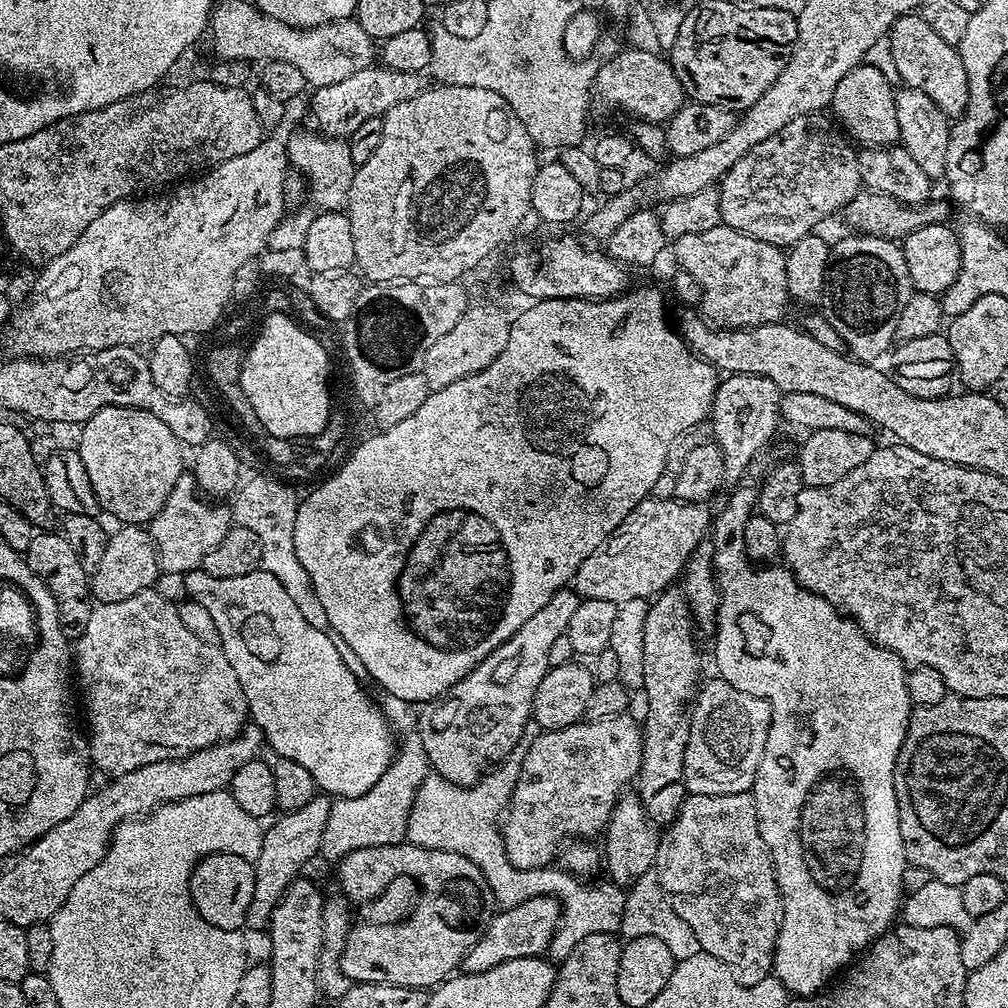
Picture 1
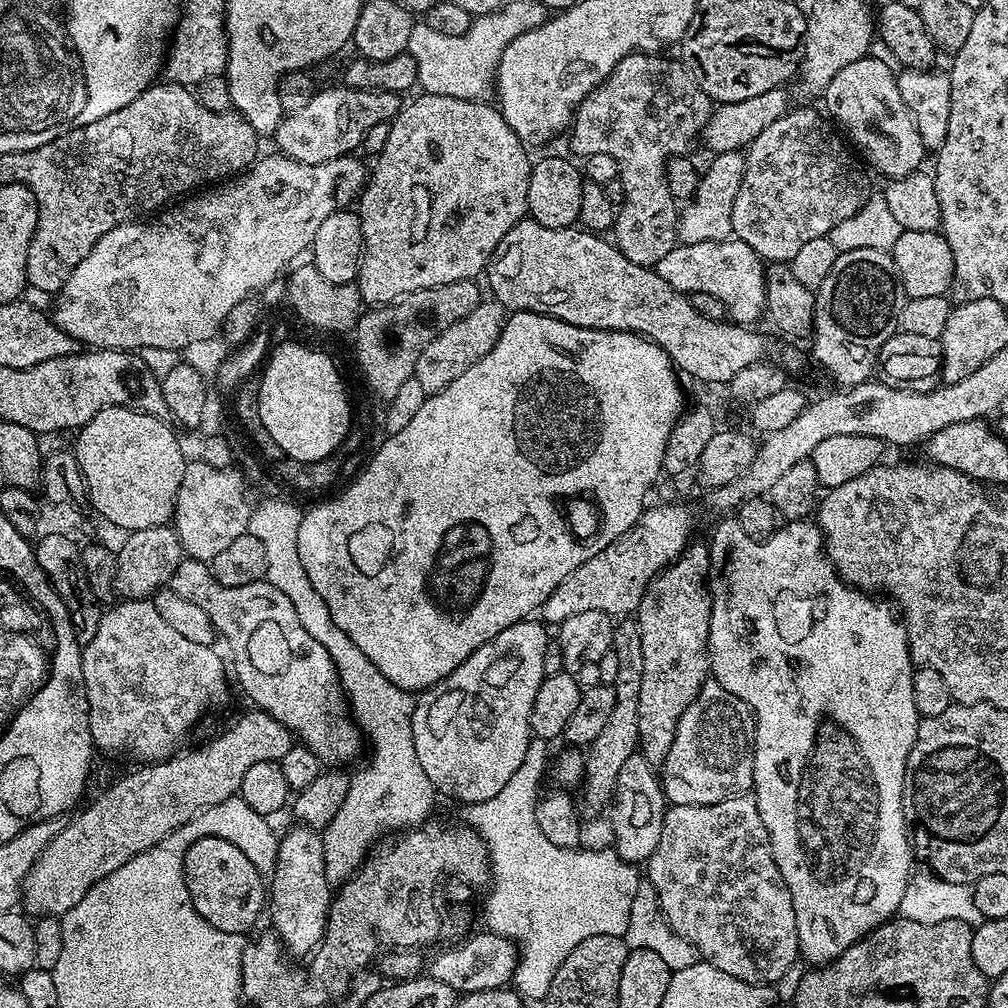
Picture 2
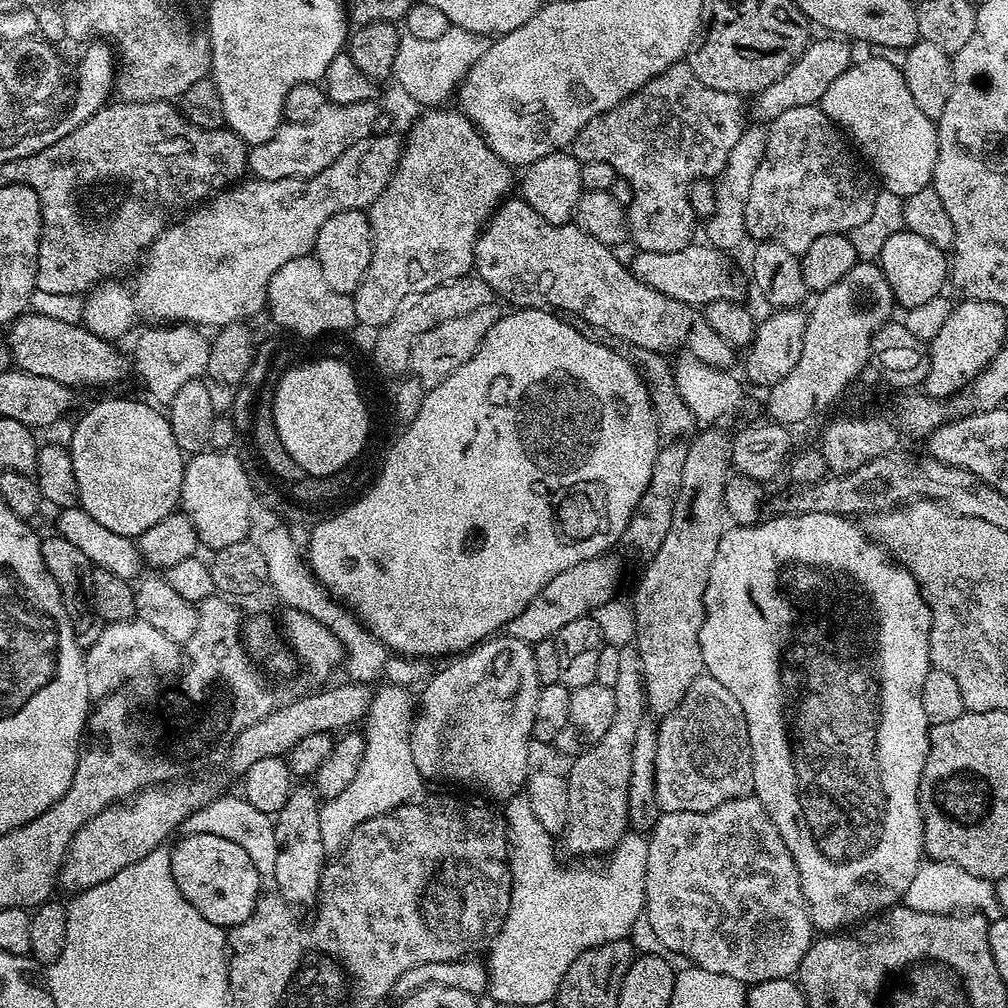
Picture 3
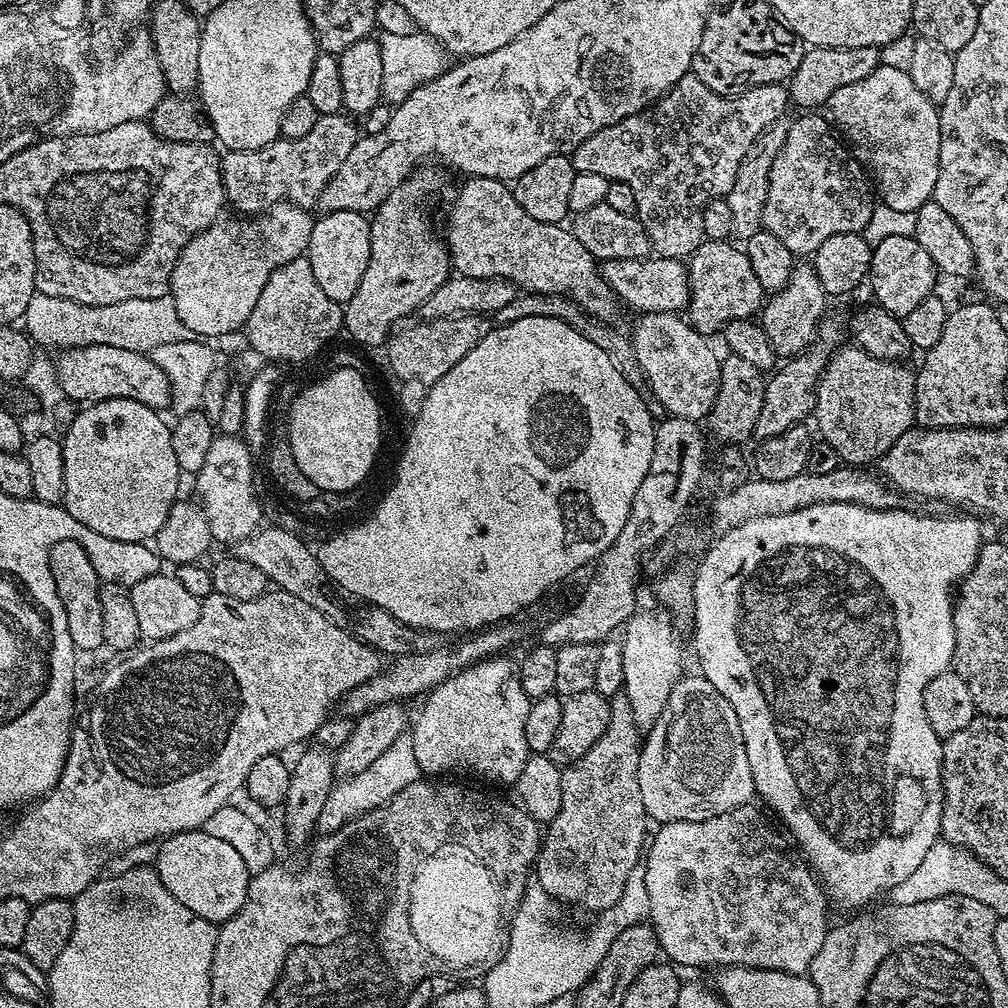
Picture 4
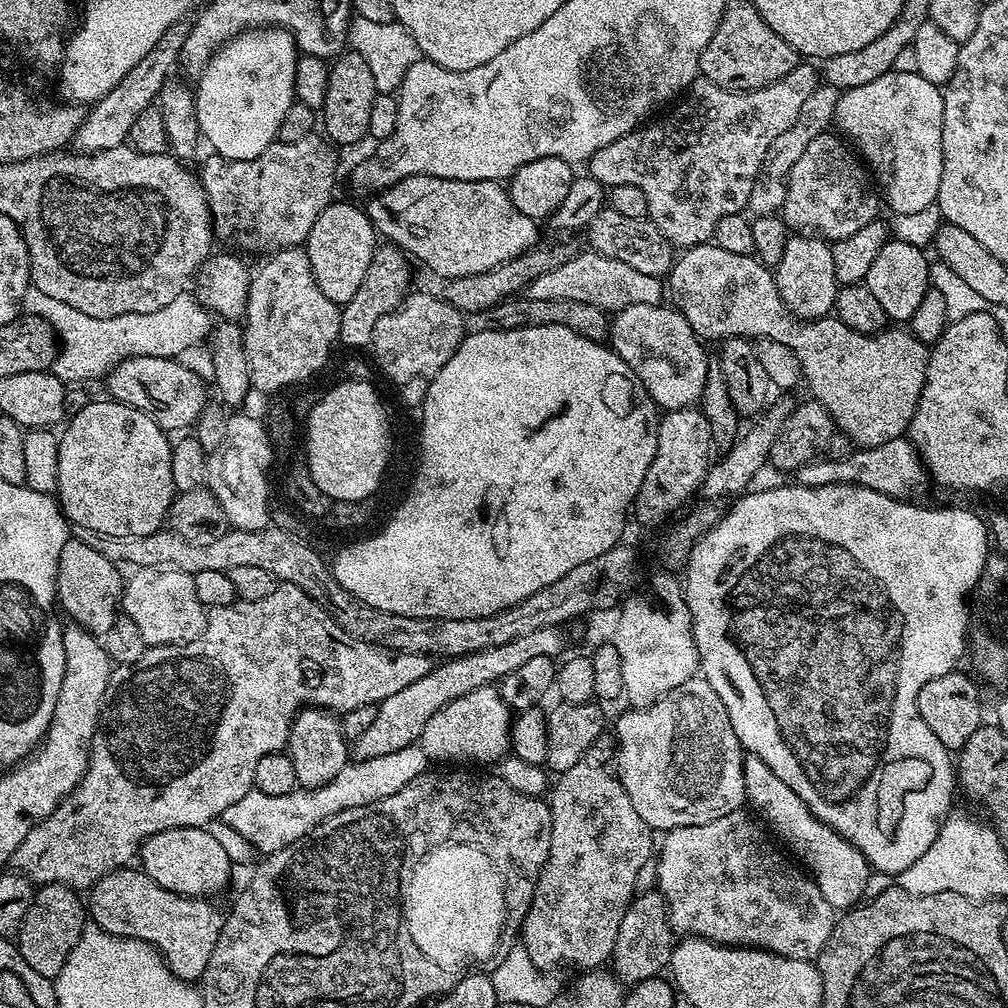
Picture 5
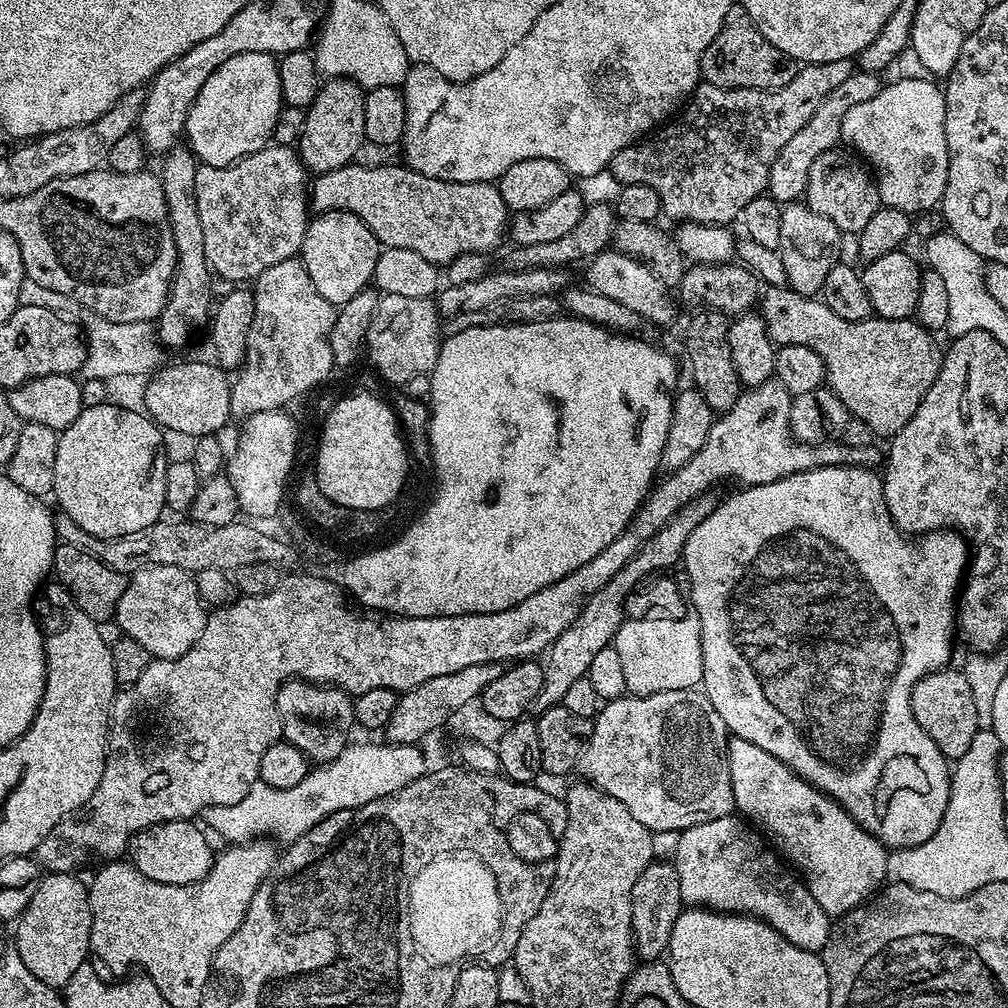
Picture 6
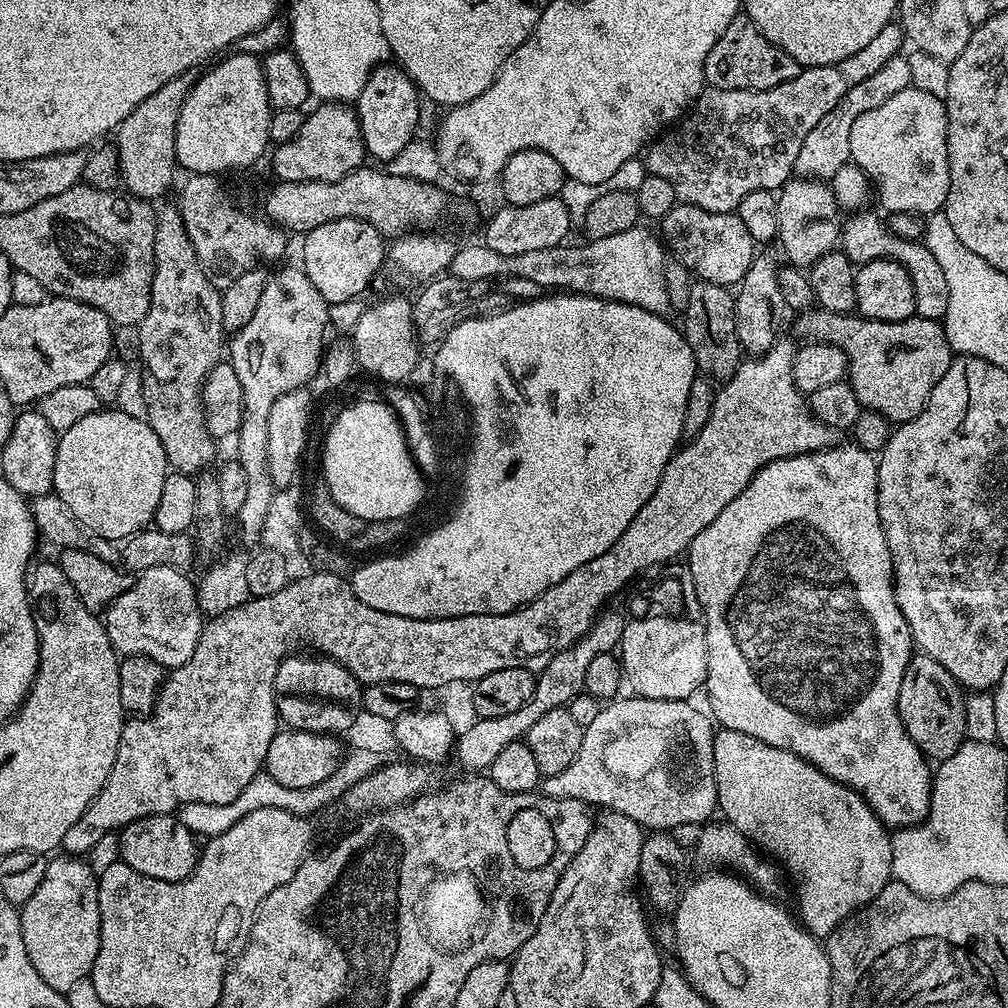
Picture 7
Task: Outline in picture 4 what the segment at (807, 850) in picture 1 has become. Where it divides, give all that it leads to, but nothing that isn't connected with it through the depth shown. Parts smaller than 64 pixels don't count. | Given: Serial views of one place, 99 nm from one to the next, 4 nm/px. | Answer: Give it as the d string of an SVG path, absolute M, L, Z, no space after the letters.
M830 502L806 506L790 514L754 518L714 540L711 548L699 557L700 565L694 568L694 627L691 631L696 656L700 659L699 675L705 676L710 686L734 706L734 714L738 714L742 742L746 742L746 758L750 758L750 774L754 774L756 796L780 815L781 822L788 827L787 835L800 843L799 851L818 877L827 899L833 905L852 908L848 910L863 909L873 903L871 900L875 896L891 893L898 882L910 878L910 874L918 870L922 858L926 858L926 850L941 839L944 746L942 737L934 734L926 719L922 698L928 683L953 667L952 655L956 653L956 627L952 621L954 586L972 571L982 547L980 524L972 516L919 516L916 512L904 511L899 507L879 512L866 506Z

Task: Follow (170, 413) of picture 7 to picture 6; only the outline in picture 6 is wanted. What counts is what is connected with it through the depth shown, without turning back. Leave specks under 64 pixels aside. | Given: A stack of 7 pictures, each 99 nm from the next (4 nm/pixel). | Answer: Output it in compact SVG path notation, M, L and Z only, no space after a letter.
M177 146L171 148L163 157L164 165L158 171L160 189L164 191L164 201L168 207L168 227L172 229L174 246L176 247L176 272L172 275L172 285L166 298L166 306L161 310L154 327L156 335L160 337L161 344L165 349L180 348L183 344L188 344L192 340L192 335L200 327L209 323L214 311L214 296L212 300L212 280L213 273L208 267L208 259L202 246L202 222L198 218L198 202L194 194L194 174L198 167L198 161L192 149L187 146Z

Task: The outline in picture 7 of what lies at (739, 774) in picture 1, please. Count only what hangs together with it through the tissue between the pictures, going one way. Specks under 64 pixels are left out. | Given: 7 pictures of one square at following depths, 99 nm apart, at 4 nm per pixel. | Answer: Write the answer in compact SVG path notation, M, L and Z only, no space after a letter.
M635 694L629 695L629 697L629 700L617 698L601 707L597 718L584 730L582 746L578 746L578 758L574 758L574 762L570 762L570 766L566 766L566 770L562 770L562 774L549 776L543 781L543 795L553 796L559 800L580 800L589 806L601 804L601 809L620 812L626 818L638 822L640 827L645 830L677 830L676 828L682 827L683 824L701 823L700 825L703 825L705 822L711 821L713 819L713 817L711 818L712 811L715 813L718 808L714 780L714 738L717 729L710 719L709 713L707 711L699 712L688 700L651 700Z

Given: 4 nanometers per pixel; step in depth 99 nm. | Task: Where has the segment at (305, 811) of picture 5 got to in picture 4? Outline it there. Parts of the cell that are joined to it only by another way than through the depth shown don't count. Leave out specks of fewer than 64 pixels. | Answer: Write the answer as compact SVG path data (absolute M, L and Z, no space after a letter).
M405 734L394 738L390 747L382 753L362 774L354 774L354 778L340 780L333 787L330 798L326 798L326 806L322 806L322 814L316 823L317 829L321 833L333 832L342 826L346 826L348 820L353 820L355 816L366 814L375 808L381 808L398 790L406 790L415 780L421 779L422 773L418 766L418 761L414 758L414 742L411 735Z

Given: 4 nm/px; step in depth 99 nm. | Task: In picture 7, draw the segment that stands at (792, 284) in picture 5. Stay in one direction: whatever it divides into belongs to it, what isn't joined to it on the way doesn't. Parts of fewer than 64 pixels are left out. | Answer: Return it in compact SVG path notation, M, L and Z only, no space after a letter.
M793 178L779 189L778 244L784 247L789 265L808 270L823 255L833 251L842 240L842 216L831 187L823 180Z

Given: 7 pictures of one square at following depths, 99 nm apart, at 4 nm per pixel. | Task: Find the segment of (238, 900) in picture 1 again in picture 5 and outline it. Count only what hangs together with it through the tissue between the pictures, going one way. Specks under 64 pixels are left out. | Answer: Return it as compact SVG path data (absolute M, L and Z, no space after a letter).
M207 827L175 828L162 830L141 846L138 853L139 867L158 886L183 896L198 896L214 898L228 884L234 865L232 860L222 850L222 842L210 834Z

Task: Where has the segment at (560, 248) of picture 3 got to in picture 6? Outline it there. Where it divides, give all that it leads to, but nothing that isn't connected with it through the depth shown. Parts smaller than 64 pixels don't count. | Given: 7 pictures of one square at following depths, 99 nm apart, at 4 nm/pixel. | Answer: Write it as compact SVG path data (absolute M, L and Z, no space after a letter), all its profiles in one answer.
M353 162L342 166L338 170L330 170L329 172L319 173L311 181L310 184L310 208L313 213L319 214L322 212L349 212L358 218L362 218L362 222L366 222L366 226L370 226L370 230L374 233L377 240L380 241L384 248L402 247L405 250L414 250L420 254L426 261L437 265L447 266L452 260L458 258L459 255L467 252L478 252L483 254L490 253L491 248L496 248L500 244L500 239L505 239L506 229L510 224L510 213L506 202L502 202L502 194L499 187L495 183L483 180L482 182L450 182L449 180L439 180L438 178L430 178L423 176L414 171L413 168L396 164L376 164L371 168L368 164L360 164L361 162Z

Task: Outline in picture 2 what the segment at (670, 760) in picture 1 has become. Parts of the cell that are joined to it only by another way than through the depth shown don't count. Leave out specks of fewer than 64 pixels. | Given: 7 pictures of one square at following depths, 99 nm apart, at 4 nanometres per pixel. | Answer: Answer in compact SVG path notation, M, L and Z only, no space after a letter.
M689 543L686 551L669 568L660 569L659 574L644 591L640 607L634 613L642 638L642 690L638 690L638 748L643 752L646 762L654 766L663 765L670 750L670 742L674 742L674 734L682 714L686 714L686 710L700 693L701 686L710 679L708 631L712 617L712 594L708 544L696 543Z

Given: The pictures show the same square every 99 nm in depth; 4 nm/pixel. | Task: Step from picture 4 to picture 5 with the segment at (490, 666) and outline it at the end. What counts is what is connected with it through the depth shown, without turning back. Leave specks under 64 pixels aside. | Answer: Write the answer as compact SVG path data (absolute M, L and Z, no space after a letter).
M493 685L479 687L470 694L450 702L442 710L434 714L418 741L419 747L427 754L429 761L436 762L493 762L497 763L509 753L511 747L512 712L503 699L499 689Z

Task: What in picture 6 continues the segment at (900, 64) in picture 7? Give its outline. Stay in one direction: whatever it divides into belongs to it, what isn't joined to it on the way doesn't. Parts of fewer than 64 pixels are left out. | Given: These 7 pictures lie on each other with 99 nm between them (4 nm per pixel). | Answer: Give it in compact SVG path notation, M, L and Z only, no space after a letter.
M853 71L842 86L834 86L834 90L814 110L810 122L786 142L782 148L782 154L774 160L774 166L770 170L770 178L766 189L767 195L772 197L781 206L799 201L808 191L808 179L810 178L810 168L822 154L833 151L841 143L840 131L842 130L842 118L846 118L846 110L858 102L866 102L866 98L874 98L882 86L881 77L874 72Z

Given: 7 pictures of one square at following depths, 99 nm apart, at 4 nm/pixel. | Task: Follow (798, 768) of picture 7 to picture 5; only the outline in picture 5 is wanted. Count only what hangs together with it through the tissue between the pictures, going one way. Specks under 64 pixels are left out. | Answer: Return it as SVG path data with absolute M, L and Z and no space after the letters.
M751 754L744 758L744 799L747 807L767 825L771 835L807 869L818 890L822 890L822 898L826 898L832 908L848 910L861 903L860 895L868 892L870 879L867 858L850 841L814 818L806 802L802 802L802 798L798 798L798 794L794 794L794 790L790 790L762 758Z

